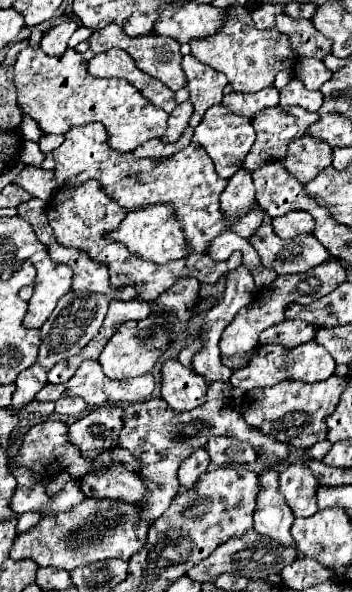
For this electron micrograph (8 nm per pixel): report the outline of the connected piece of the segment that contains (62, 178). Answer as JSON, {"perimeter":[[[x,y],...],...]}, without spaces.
{"perimeter":[[[100,123],[72,127],[64,137],[64,143],[54,151],[54,173],[58,187],[74,189],[86,183],[88,179],[96,179],[128,211],[134,211],[136,207],[148,203],[170,203],[176,207],[176,217],[180,217],[180,223],[184,225],[190,253],[206,251],[216,235],[230,231],[224,223],[224,215],[220,213],[218,201],[226,181],[216,175],[214,163],[202,147],[192,143],[170,159],[154,163],[152,159],[136,161],[132,159],[132,153],[118,153],[110,149],[106,143],[104,125]]]}

